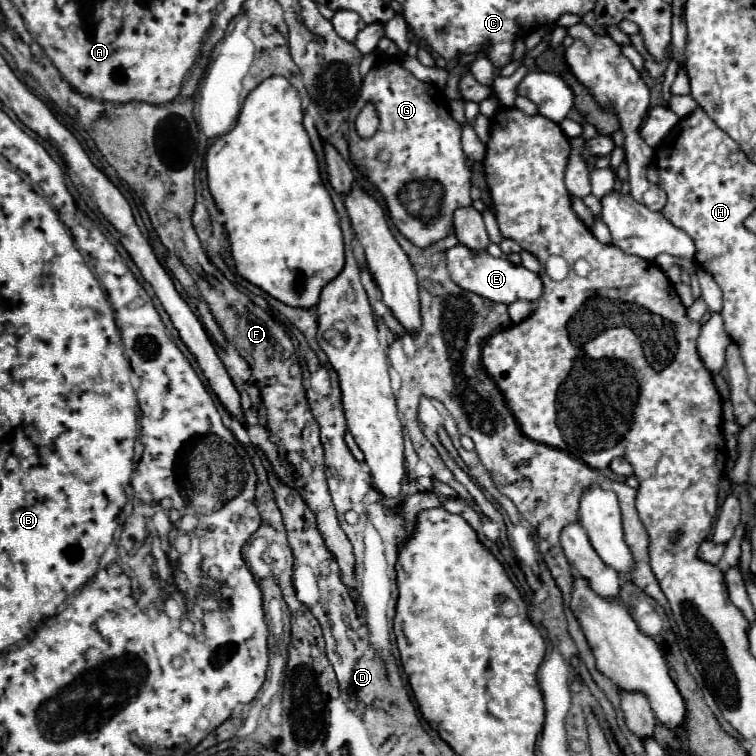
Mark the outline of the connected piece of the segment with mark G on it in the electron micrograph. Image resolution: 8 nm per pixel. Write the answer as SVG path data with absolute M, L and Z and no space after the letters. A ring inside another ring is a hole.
M393 60L375 64L363 78L361 94L349 116L349 152L353 164L361 168L385 196L389 214L399 232L419 248L427 248L449 236L449 230L453 232L453 212L461 206L471 206L471 172L461 148L461 126L453 120L443 96L431 84L419 82ZM365 102L375 104L381 120L375 136L367 140L355 132L353 124Z

